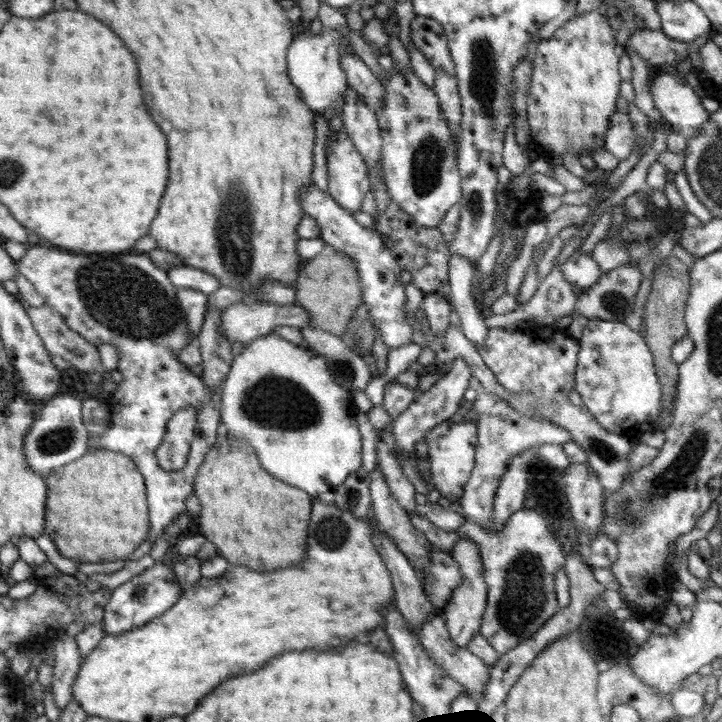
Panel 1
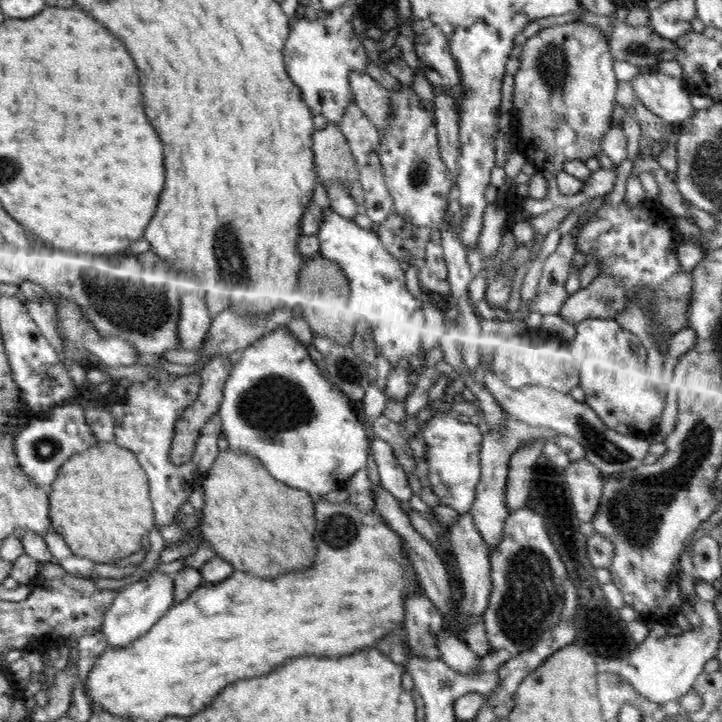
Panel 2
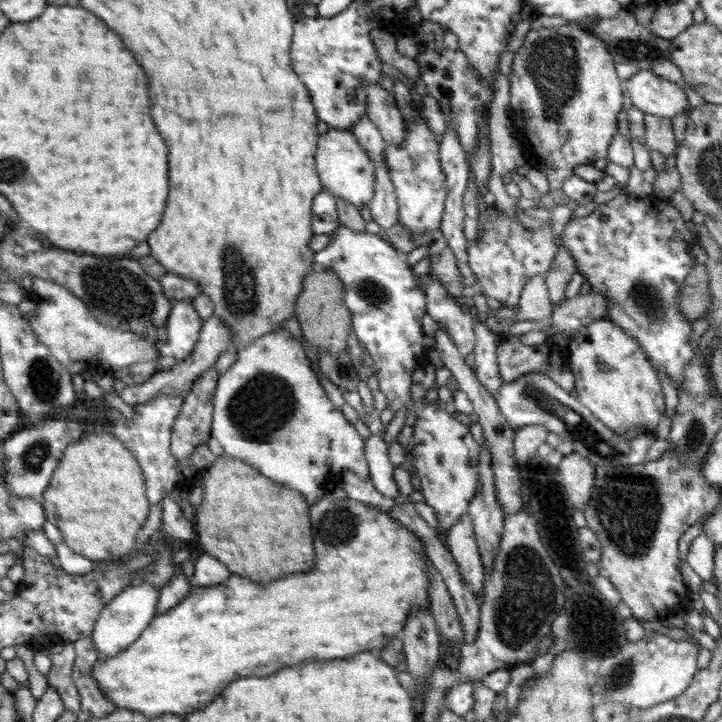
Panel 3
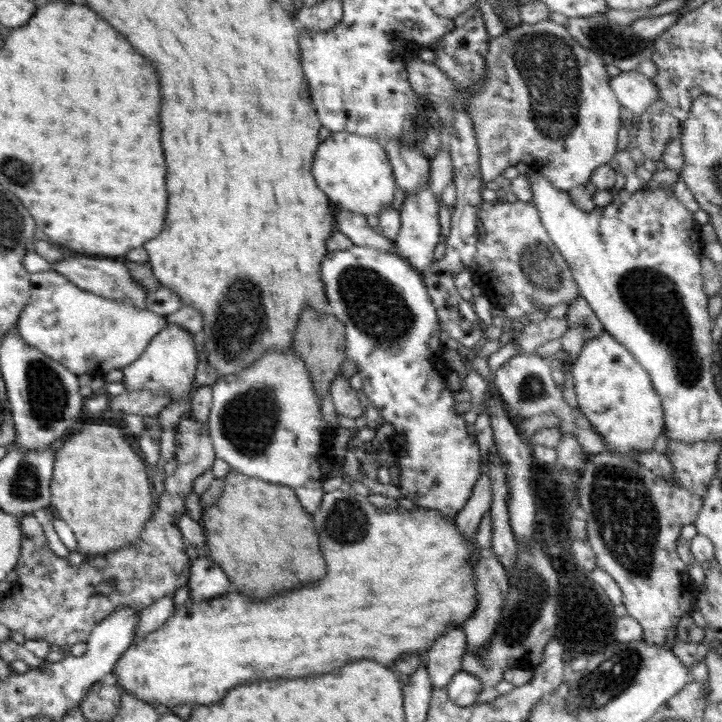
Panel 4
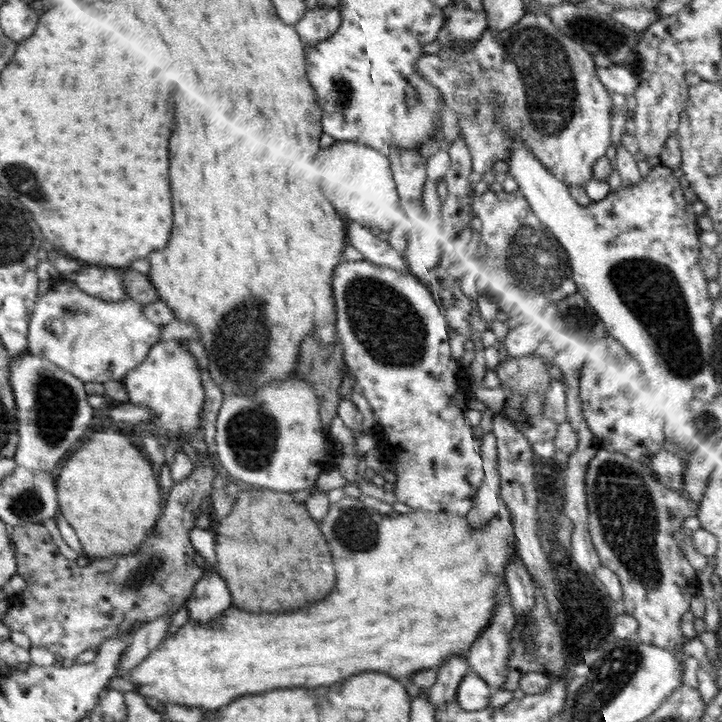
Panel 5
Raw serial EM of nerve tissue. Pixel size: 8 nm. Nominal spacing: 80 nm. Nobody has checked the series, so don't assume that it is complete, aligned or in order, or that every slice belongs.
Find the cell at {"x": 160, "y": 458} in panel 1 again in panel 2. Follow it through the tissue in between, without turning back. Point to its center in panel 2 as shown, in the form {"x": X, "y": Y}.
{"x": 214, "y": 376}

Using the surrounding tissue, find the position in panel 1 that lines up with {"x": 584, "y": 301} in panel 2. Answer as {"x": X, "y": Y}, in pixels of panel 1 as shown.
{"x": 589, "y": 302}

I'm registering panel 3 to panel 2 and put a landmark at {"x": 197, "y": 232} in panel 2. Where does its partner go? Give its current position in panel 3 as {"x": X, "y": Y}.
{"x": 202, "y": 233}

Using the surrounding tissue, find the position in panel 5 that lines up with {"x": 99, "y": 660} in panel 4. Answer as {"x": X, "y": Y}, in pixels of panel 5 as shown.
{"x": 104, "y": 668}

